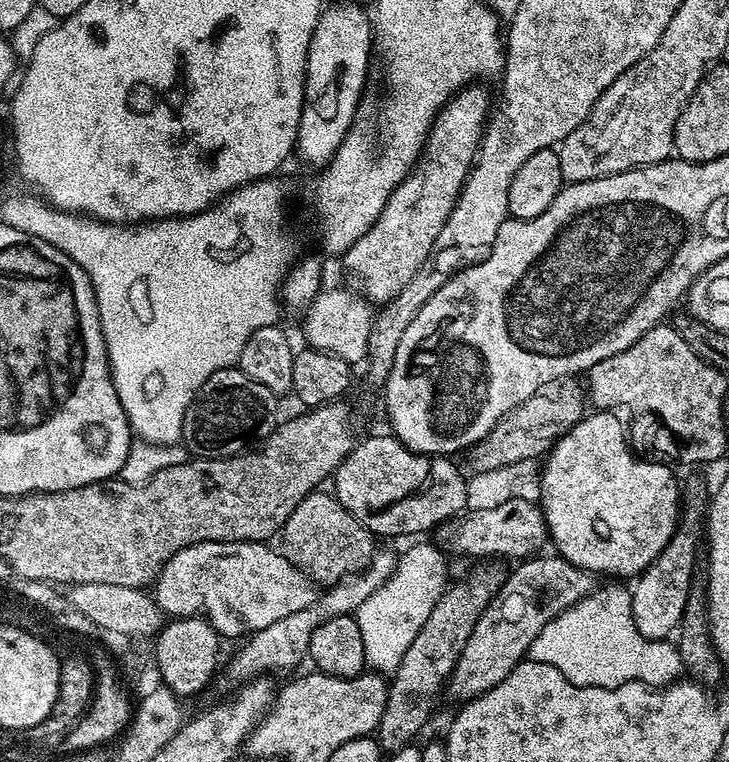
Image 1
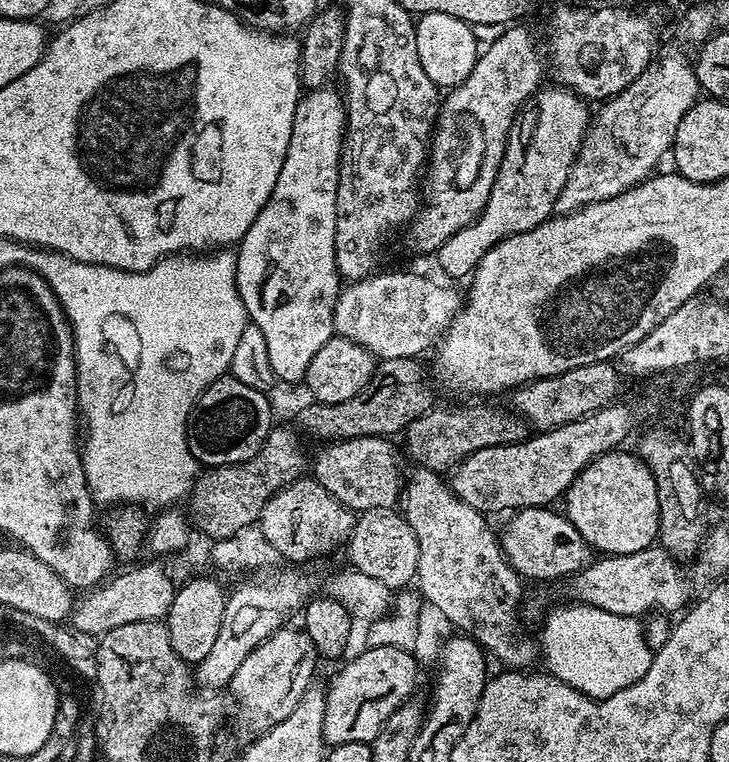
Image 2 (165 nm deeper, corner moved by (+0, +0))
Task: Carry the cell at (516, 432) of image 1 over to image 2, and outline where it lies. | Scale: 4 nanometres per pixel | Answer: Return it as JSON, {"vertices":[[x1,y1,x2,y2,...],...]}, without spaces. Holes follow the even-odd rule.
{"vertices":[[440,408,419,416,406,429,408,452,417,465,429,468,431,472,447,473,449,470,486,447,518,443,529,435,530,428,525,421,511,411,499,412,496,408]]}

